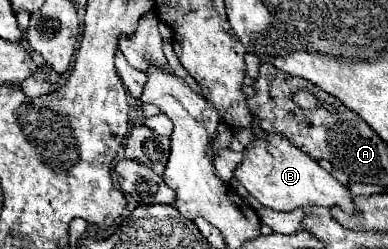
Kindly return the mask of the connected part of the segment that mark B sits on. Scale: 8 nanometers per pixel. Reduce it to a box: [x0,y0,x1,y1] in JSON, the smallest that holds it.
[235,136,357,212]

